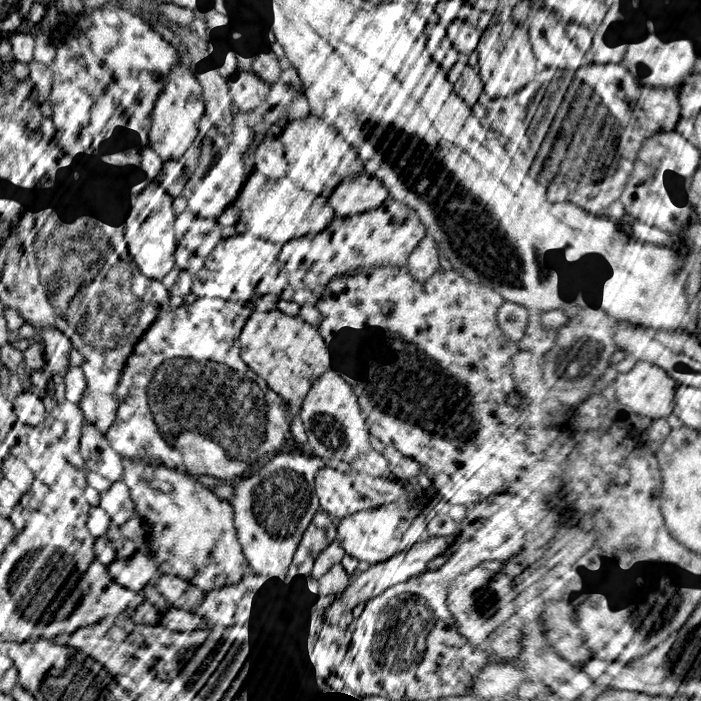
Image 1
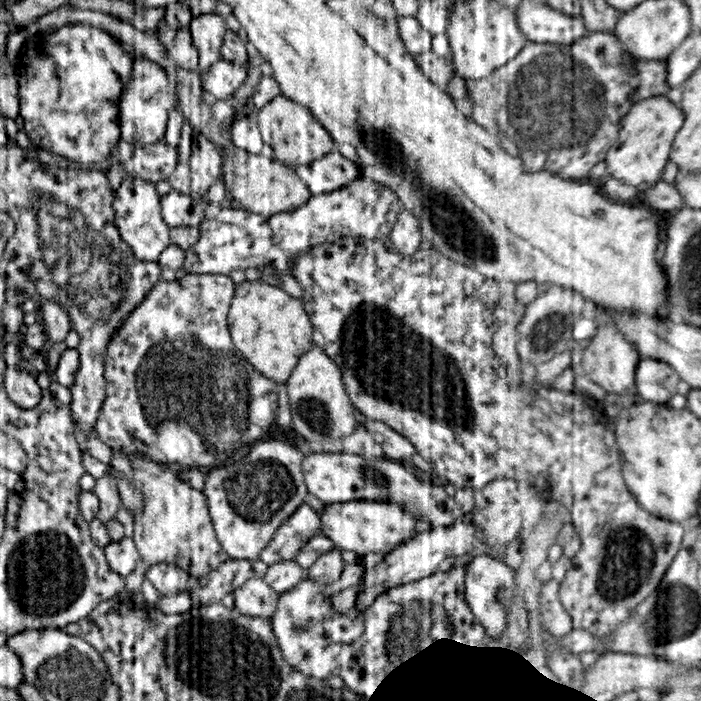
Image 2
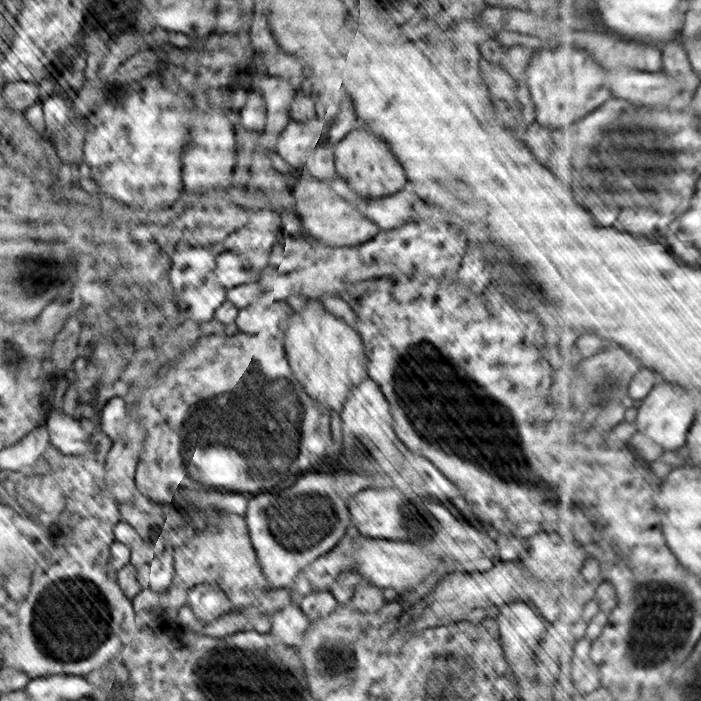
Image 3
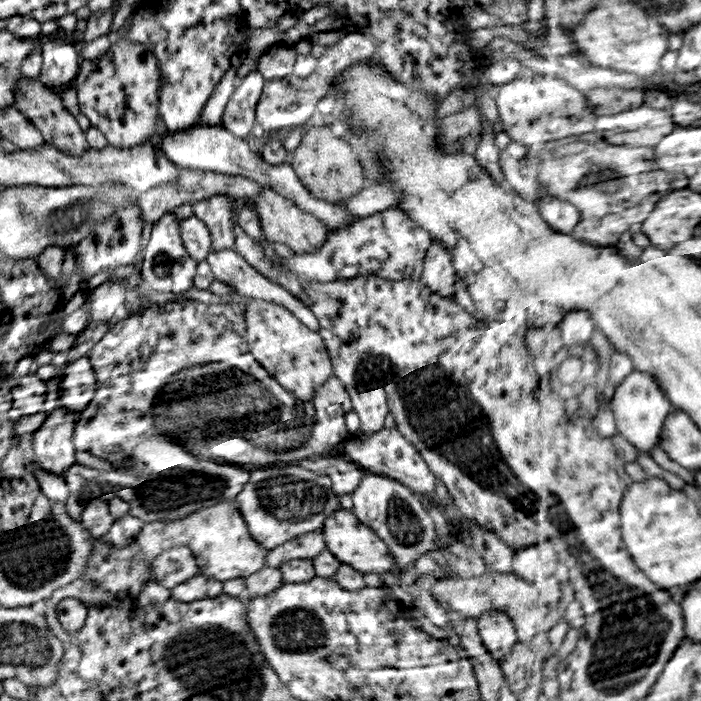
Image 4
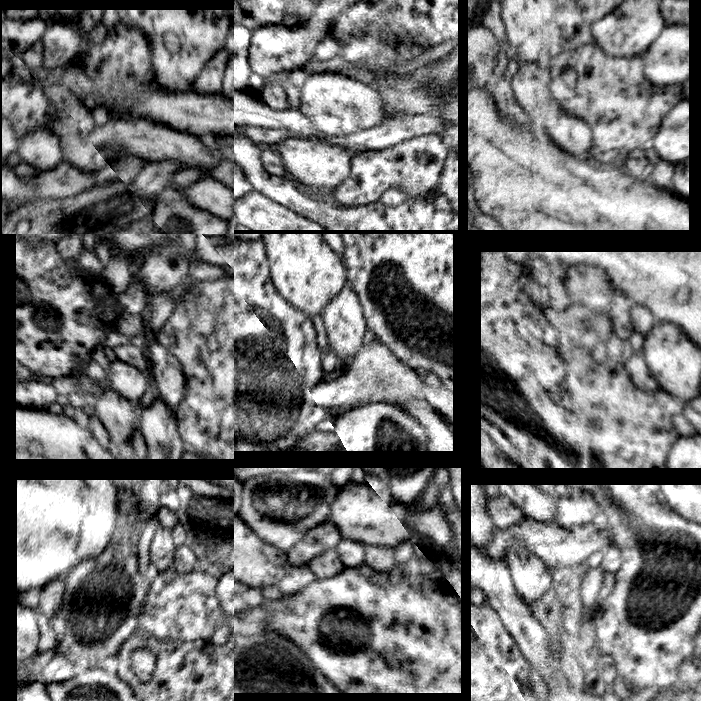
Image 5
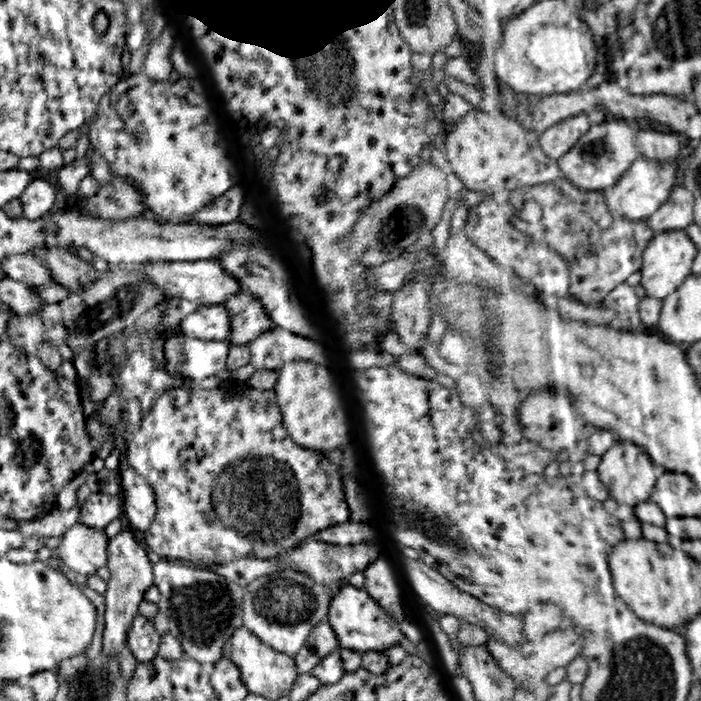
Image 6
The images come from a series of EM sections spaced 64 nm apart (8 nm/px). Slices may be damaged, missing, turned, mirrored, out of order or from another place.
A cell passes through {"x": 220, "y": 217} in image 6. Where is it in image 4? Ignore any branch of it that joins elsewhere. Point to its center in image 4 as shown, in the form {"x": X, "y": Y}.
{"x": 213, "y": 115}

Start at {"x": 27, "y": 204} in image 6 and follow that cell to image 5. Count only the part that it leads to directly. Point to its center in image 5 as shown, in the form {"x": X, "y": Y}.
{"x": 61, "y": 43}

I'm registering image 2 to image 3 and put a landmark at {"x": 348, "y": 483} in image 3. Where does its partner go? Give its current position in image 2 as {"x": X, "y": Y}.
{"x": 302, "y": 449}

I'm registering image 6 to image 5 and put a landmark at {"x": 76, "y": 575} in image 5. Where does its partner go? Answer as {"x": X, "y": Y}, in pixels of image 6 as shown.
{"x": 60, "y": 663}

